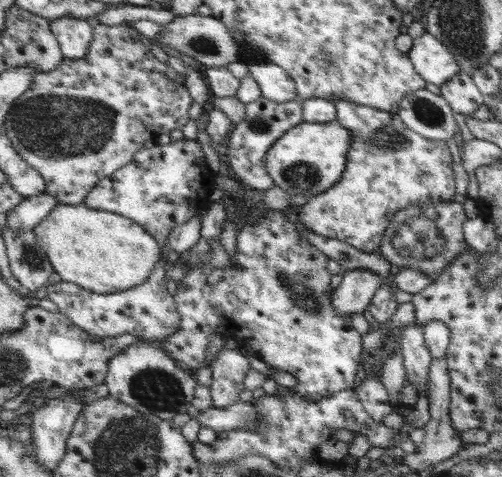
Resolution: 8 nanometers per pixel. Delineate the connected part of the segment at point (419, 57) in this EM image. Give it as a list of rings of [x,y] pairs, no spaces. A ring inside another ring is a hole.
[[[424,31],[420,38],[414,38],[412,47],[405,55],[424,83],[440,87],[450,77],[458,74],[459,66],[452,60],[452,54],[428,32]]]

